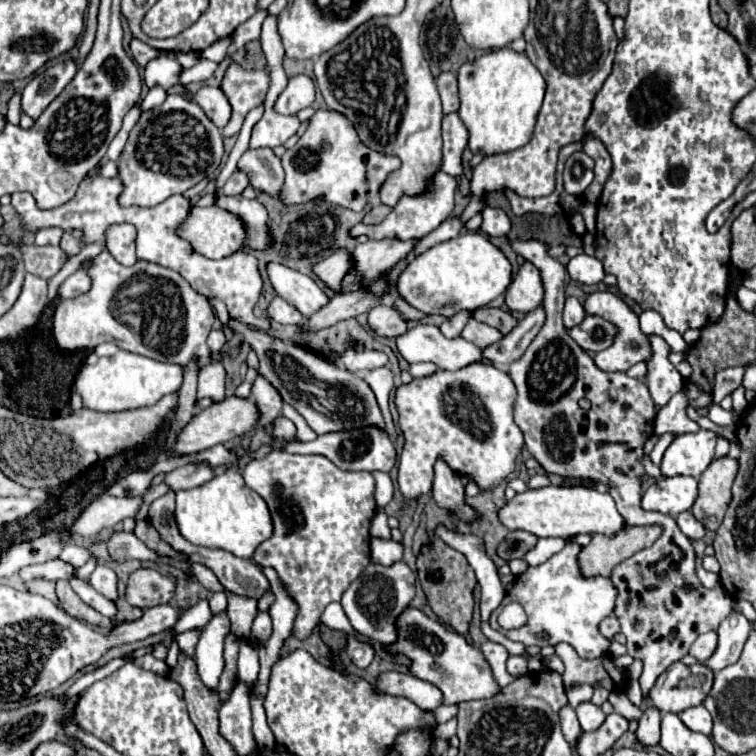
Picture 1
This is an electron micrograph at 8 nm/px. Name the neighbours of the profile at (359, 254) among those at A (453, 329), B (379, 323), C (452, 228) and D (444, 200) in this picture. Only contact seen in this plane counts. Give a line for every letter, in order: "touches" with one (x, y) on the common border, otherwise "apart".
A: apart
B: apart
C: touches (410, 252)
D: touches (396, 237)

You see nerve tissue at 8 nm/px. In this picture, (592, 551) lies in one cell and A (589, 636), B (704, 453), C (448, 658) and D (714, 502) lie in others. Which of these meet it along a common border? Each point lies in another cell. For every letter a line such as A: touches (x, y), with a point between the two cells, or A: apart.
A: touches (582, 574)
B: apart
C: apart
D: apart

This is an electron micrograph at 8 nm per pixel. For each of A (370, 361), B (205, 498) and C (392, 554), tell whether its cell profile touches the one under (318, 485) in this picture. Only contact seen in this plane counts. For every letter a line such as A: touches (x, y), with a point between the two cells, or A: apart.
A: apart
B: touches (267, 508)
C: touches (370, 550)

